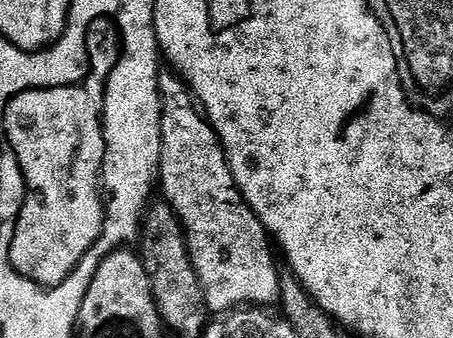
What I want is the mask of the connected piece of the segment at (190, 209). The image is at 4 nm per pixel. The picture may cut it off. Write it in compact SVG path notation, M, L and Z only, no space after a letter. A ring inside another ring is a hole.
M171 70L160 73L160 126L162 154L158 169L158 188L159 191L160 188L164 191L163 203L170 205L180 219L184 239L188 242L188 253L200 279L209 313L227 314L241 306L275 305L280 298L281 273L276 272L270 237L254 210L244 200L240 187L234 182L234 174L230 170L218 134L198 107L188 85Z

